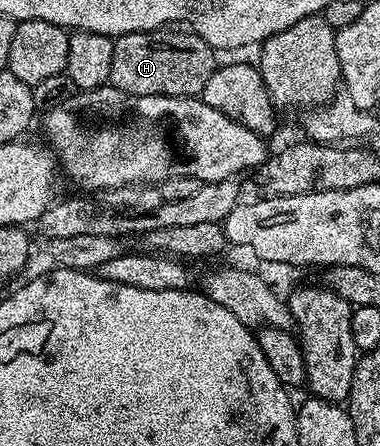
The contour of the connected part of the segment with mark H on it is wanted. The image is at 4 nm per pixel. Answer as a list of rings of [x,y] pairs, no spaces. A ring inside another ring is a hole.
[[[144,30],[116,35],[113,38],[115,52],[111,55],[108,85],[133,98],[192,98],[204,95],[207,80],[211,80],[219,65],[213,47],[194,37],[193,50],[180,50],[161,36],[160,33]]]

